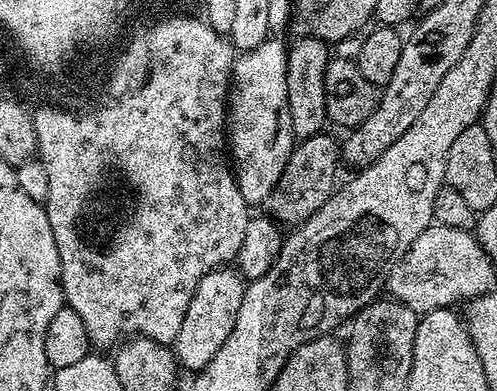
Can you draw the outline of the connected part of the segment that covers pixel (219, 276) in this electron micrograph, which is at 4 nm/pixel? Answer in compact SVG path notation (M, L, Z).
M223 266L204 274L196 286L196 294L192 294L192 302L188 302L188 310L184 310L184 323L180 326L180 334L174 340L172 351L175 360L190 374L197 374L216 358L216 350L224 346L228 334L232 334L232 326L236 326L236 314L240 314L240 302L244 302L247 281L238 275L237 267Z

